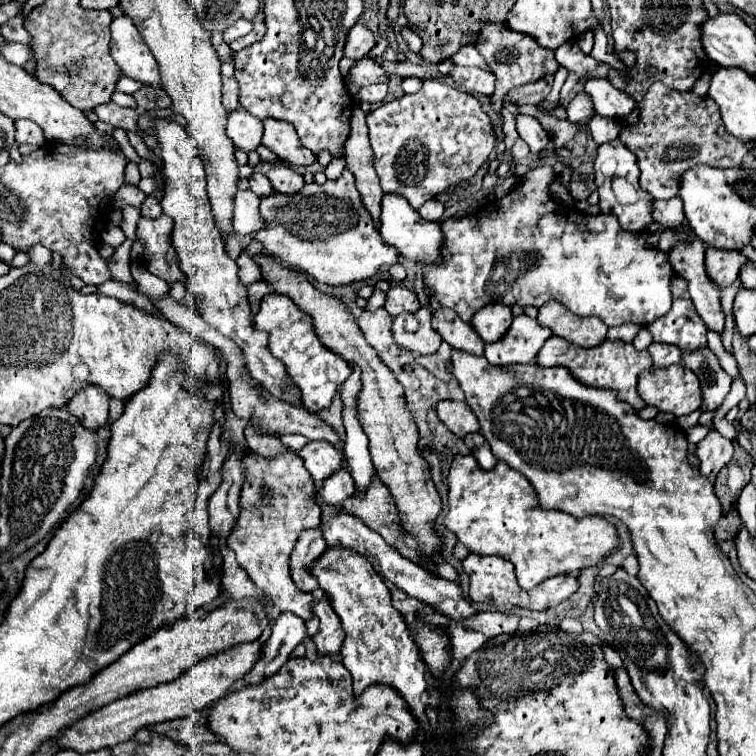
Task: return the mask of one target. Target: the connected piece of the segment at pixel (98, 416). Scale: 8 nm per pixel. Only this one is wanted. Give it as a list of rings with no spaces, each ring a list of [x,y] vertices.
[[[87,385],[73,395],[67,409],[81,419],[85,429],[97,431],[109,419],[109,395],[105,395],[97,385]]]

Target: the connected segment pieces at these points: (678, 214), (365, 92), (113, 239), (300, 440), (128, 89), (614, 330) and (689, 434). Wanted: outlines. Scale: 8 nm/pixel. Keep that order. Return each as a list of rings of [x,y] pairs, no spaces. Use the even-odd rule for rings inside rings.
[[[669,199],[669,201],[655,201],[653,217],[663,227],[677,227],[685,221],[681,199]]]
[[[385,83],[361,87],[361,91],[359,91],[359,103],[363,103],[363,101],[381,103],[385,97],[387,97],[387,85],[385,85]]]
[[[107,227],[101,233],[101,239],[103,239],[103,243],[107,243],[111,247],[119,247],[125,241],[125,235],[123,235],[123,231],[119,227]]]
[[[287,434],[280,437],[281,442],[291,451],[298,452],[304,447],[304,436]]]
[[[122,75],[119,81],[117,82],[116,90],[125,94],[132,95],[135,91],[139,90],[143,86],[143,83]]]
[[[623,323],[621,327],[611,327],[607,333],[607,339],[621,339],[621,341],[629,343],[639,333],[639,329],[641,327],[633,327],[633,323]]]
[[[713,422],[708,426],[703,426],[703,425],[697,424],[693,427],[690,427],[689,429],[687,429],[685,431],[686,439],[689,443],[697,444],[712,429],[714,429]]]

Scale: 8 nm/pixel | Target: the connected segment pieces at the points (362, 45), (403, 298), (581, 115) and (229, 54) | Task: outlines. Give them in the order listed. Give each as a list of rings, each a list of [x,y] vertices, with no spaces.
[[[357,23],[353,31],[349,31],[349,39],[345,45],[345,57],[359,61],[369,55],[369,51],[375,47],[375,37],[373,31],[369,31],[365,25]]]
[[[395,285],[387,291],[385,309],[391,313],[391,317],[397,317],[399,313],[405,313],[405,311],[417,311],[419,307],[421,307],[419,299],[411,289],[403,285]]]
[[[585,91],[579,93],[579,95],[575,95],[575,99],[567,105],[567,115],[569,115],[567,119],[571,123],[579,123],[579,121],[595,115],[593,103],[591,103],[591,99],[589,99],[589,95]]]
[[[213,33],[211,43],[213,43],[213,47],[215,47],[217,57],[219,57],[219,61],[221,61],[221,63],[233,63],[233,51],[231,51],[231,47],[229,47],[229,45],[225,45],[225,43],[223,43],[221,33]]]

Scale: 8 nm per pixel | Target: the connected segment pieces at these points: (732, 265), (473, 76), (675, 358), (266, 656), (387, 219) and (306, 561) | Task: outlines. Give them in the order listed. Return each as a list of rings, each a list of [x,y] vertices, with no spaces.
[[[707,247],[705,261],[709,261],[709,277],[719,287],[727,287],[739,277],[741,267],[749,259],[741,251],[717,251],[713,247]]]
[[[455,67],[451,73],[453,81],[457,81],[461,87],[465,87],[469,93],[483,93],[491,97],[495,93],[495,77],[489,71],[483,71],[479,67]]]
[[[651,343],[649,351],[651,351],[653,367],[667,367],[667,365],[681,363],[681,351],[677,351],[677,347],[667,347],[663,343]]]
[[[281,613],[277,623],[273,625],[269,641],[263,645],[263,657],[257,661],[253,671],[243,677],[243,683],[257,685],[269,675],[275,675],[281,669],[281,665],[289,659],[289,653],[305,639],[305,631],[305,623],[297,619],[297,615]]]
[[[385,194],[381,208],[379,231],[387,245],[395,247],[403,257],[409,257],[421,265],[441,263],[441,247],[445,243],[443,233],[441,233],[441,223],[431,223],[431,221],[421,219],[417,211],[411,209],[409,203],[405,203],[405,199],[401,199],[400,195]]]
[[[321,529],[303,531],[297,547],[291,555],[291,577],[303,591],[313,591],[319,587],[317,579],[307,571],[307,567],[325,553],[325,539],[321,539]]]

